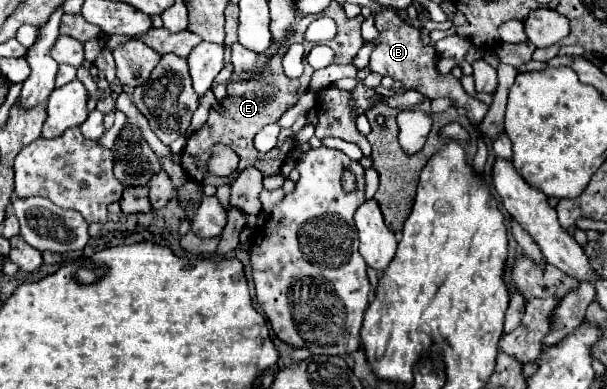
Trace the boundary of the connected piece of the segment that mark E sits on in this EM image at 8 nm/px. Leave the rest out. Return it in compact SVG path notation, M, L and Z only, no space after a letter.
M298 19L298 21L294 23L294 31L296 31L296 33L292 33L292 35L280 45L276 57L270 59L270 63L260 71L262 77L254 77L254 79L248 79L248 81L238 81L238 83L230 83L230 85L228 85L228 97L222 101L226 113L220 115L220 113L216 113L214 109L210 109L208 121L204 123L204 127L202 127L200 131L196 131L196 133L190 135L186 147L184 147L184 151L182 151L182 165L184 165L184 169L190 169L190 171L186 171L186 175L188 175L190 179L194 179L194 181L198 181L198 183L210 183L210 185L230 185L232 177L214 177L212 173L206 173L206 163L208 163L208 159L210 159L210 149L212 149L214 145L218 145L218 143L222 143L222 145L234 149L234 153L238 153L240 165L238 165L236 173L240 173L240 171L246 169L246 167L256 167L258 171L262 171L264 177L276 175L276 173L280 171L280 165L286 161L288 151L296 147L296 145L294 145L294 133L282 129L280 135L278 135L278 145L276 145L276 149L272 149L270 153L260 153L258 149L254 149L254 137L256 137L256 133L258 133L262 127L266 127L266 125L270 125L270 123L278 123L280 117L286 113L286 107L296 105L296 101L298 101L298 97L300 97L296 91L306 91L306 89L308 89L308 77L310 77L310 73L312 73L310 67L306 65L304 75L302 75L300 79L290 79L290 77L284 75L282 57L284 57L286 49L288 49L292 43L302 43L304 49L306 49L306 53L314 47L314 43L308 43L308 41L304 39L304 33L306 33L306 29L308 29L308 25L310 25L312 21L316 21L316 19Z

